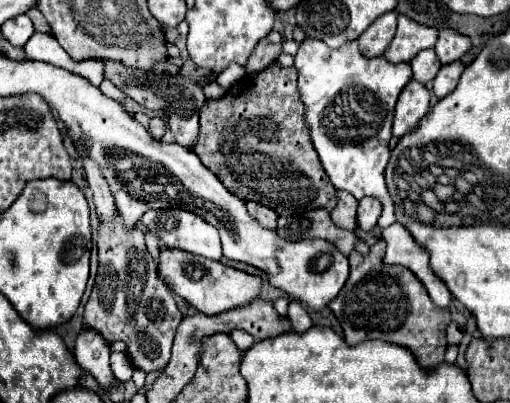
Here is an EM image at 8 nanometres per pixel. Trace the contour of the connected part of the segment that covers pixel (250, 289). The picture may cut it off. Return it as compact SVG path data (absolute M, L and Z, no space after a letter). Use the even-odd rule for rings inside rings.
M162 250L160 262L158 262L160 278L174 288L174 292L188 300L190 306L194 306L202 314L220 314L232 308L248 306L252 300L258 298L262 290L262 280L254 274L224 266L218 260L208 260L200 256L190 256L182 250Z

